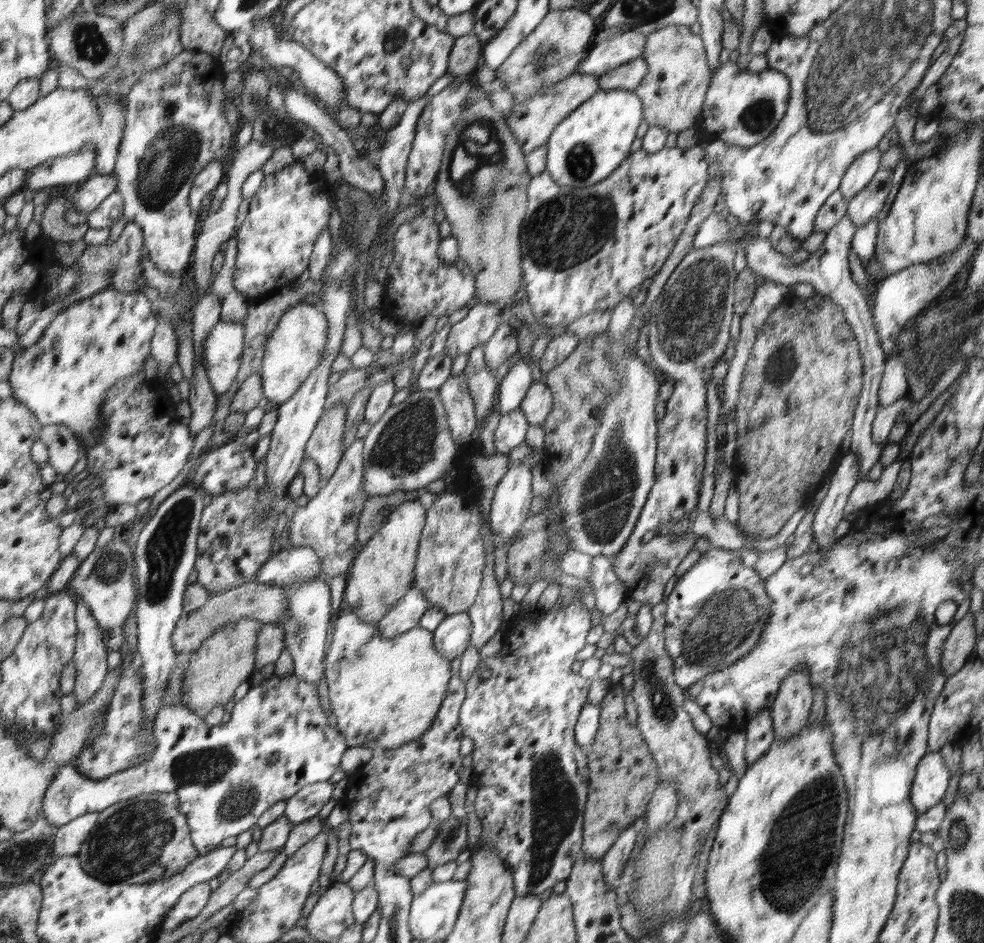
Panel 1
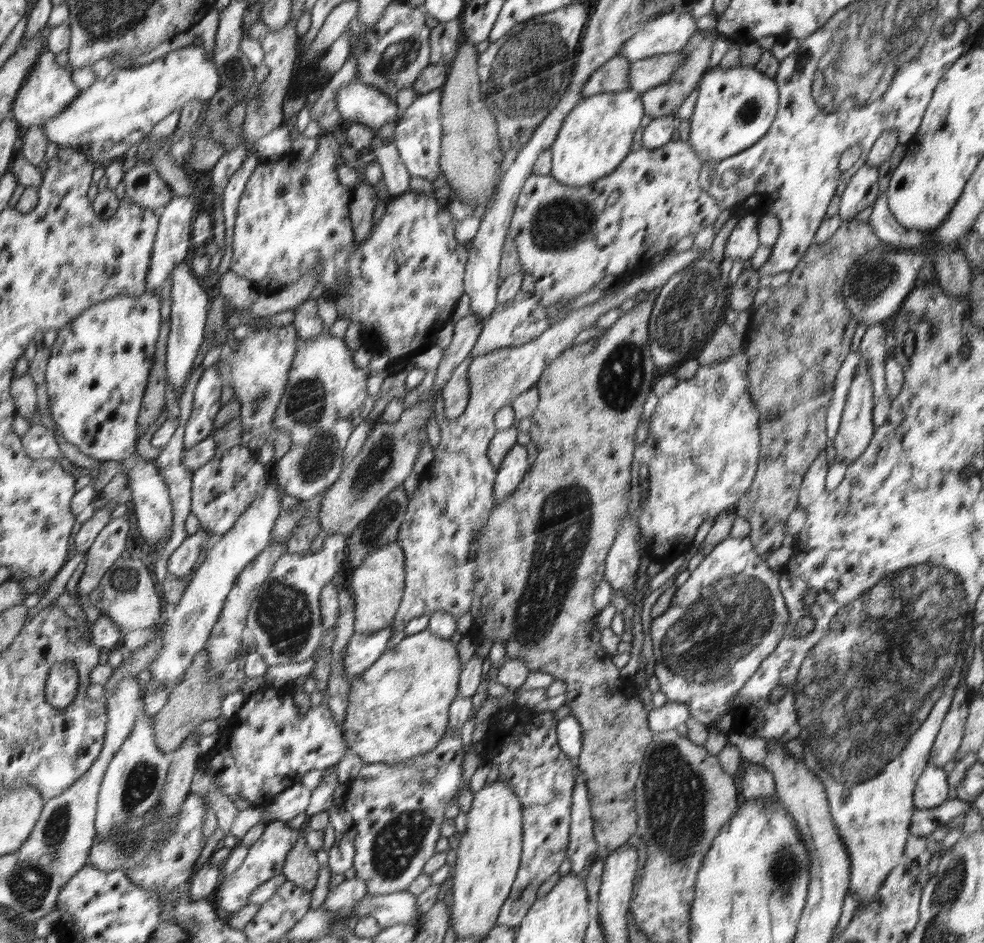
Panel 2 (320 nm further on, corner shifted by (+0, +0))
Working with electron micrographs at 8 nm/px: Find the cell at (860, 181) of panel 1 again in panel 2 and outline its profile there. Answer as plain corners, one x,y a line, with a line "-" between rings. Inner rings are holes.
864,164
848,179
846,190
837,199
842,221
856,218
866,207
873,206
879,196
879,172
872,164

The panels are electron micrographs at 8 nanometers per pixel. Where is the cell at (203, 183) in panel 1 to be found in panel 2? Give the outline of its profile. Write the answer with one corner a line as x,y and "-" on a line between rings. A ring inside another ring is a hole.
175,197
159,213
158,238
155,239
152,251
150,272
147,274
146,292
150,294
152,288
158,288
173,271
176,264
184,260
190,250
191,224
194,218
194,202
189,197

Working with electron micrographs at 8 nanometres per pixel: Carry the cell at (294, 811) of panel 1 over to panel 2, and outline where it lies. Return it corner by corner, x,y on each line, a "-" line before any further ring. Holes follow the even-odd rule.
295,784
292,788
287,788
273,798
272,804
268,806
275,821
287,823
292,821
300,812
305,812
308,808
311,791
302,784

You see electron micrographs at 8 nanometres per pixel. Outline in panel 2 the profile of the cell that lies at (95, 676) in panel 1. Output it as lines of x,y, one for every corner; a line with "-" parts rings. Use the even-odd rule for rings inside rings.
123,515
121,517
112,519
108,521
108,524
98,533
98,537
93,542
91,548
87,551
88,558
86,558
86,566
84,566
84,574
80,578
77,585
77,592
82,597
79,598
80,601
76,604
78,606
82,606
83,602
88,602
89,594
99,586
104,574
114,565
114,562
118,560
118,558
123,556
126,546
126,538
128,536
129,530
129,521
128,516

